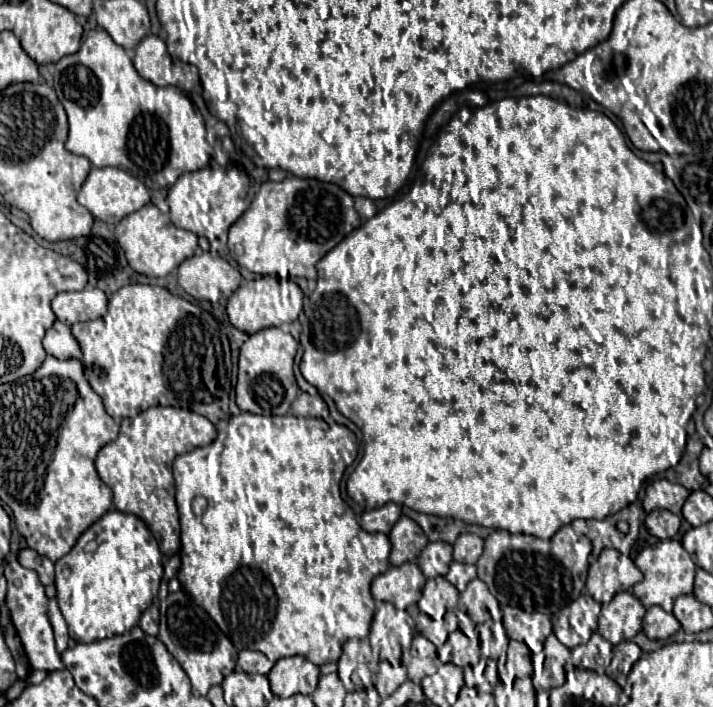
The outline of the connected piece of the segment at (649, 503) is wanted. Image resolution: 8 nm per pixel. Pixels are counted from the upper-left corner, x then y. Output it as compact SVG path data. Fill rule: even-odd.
M655 479L646 486L642 506L646 513L656 509L667 509L681 517L681 507L683 507L687 495L689 495L689 491L683 485L669 483L667 479Z

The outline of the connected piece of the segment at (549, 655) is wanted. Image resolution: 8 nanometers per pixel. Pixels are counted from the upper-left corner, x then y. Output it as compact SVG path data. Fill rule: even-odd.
M551 633L545 641L545 667L551 671L551 677L555 681L555 685L563 685L565 683L565 663L571 655L571 651L557 641L557 637Z

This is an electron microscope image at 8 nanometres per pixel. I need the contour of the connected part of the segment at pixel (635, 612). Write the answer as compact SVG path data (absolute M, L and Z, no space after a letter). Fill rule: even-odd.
M617 593L607 605L603 605L599 615L599 633L613 645L633 639L641 631L641 621L645 607L641 601L629 593Z

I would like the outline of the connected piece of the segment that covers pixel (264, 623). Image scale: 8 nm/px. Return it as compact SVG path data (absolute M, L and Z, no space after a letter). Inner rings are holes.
M239 413L229 419L225 431L219 433L219 437L205 445L197 447L185 455L179 455L173 461L173 477L177 485L177 509L181 519L181 569L179 569L179 583L183 589L193 597L193 601L203 607L211 619L219 625L219 629L231 639L237 651L251 649L261 651L267 655L269 661L277 661L291 655L303 655L315 665L323 663L337 663L341 655L341 647L347 639L363 639L369 635L371 619L375 613L375 601L369 593L371 581L389 569L389 551L391 543L385 533L367 533L359 527L355 513L347 503L341 499L339 483L348 466L355 460L357 455L356 437L347 427L336 423L329 413L329 424L319 418L305 417L275 417L275 415L253 415L253 413ZM201 495L209 501L205 513L201 517L195 517L191 511L191 501Z

